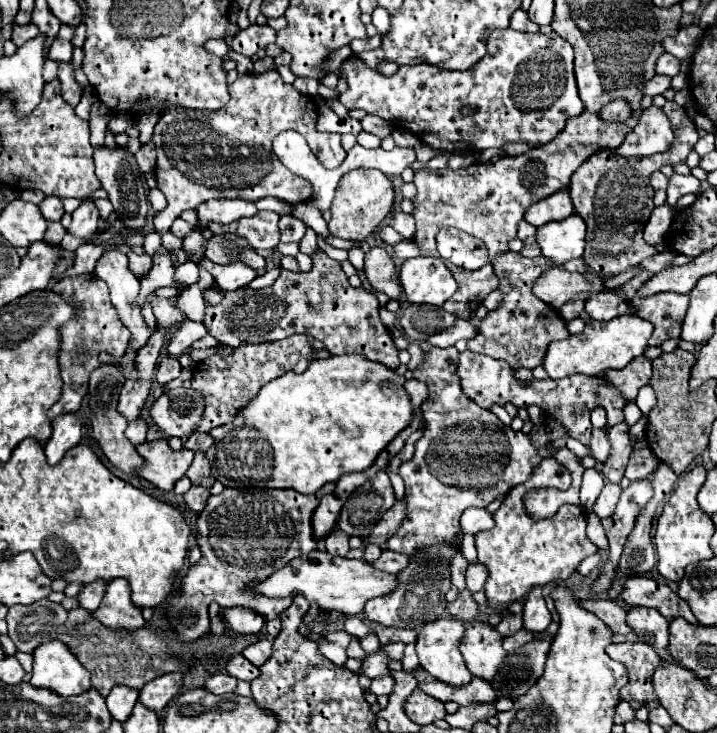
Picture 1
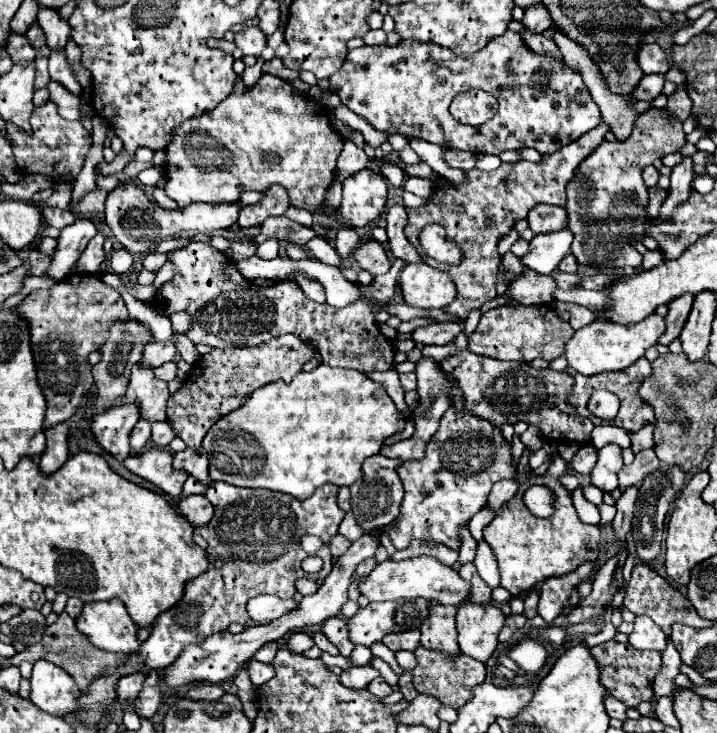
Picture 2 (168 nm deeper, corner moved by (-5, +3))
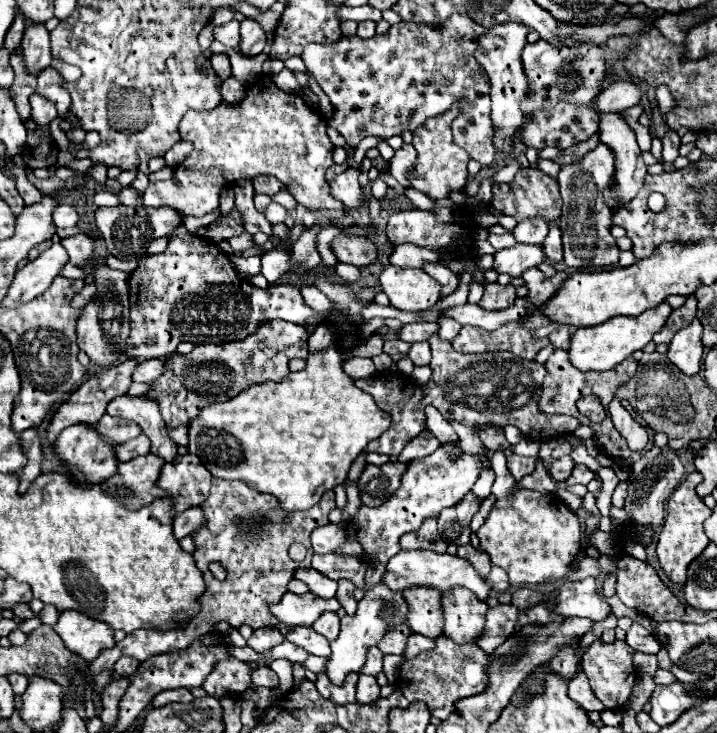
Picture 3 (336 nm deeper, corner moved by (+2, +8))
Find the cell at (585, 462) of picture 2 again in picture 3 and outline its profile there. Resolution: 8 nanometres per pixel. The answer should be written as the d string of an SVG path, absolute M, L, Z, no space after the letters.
M562 456L562 458L558 458L558 460L554 460L554 462L550 464L550 474L552 474L554 480L564 482L564 480L568 480L568 476L572 474L574 466L576 466L576 464L574 464L572 456Z

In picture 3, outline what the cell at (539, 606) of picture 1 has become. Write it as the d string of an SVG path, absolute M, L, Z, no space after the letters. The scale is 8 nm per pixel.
M592 577L580 582L564 580L564 588L558 590L554 600L554 612L568 618L568 616L584 616L594 622L606 618L610 608L606 608L606 601L596 592L595 579Z

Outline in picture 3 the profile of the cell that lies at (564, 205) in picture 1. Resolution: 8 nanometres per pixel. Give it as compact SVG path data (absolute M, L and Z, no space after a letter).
M534 216L534 218L518 222L512 234L514 234L516 242L542 244L544 238L548 236L548 230L550 230L550 222L544 220L544 218L540 218L540 216Z

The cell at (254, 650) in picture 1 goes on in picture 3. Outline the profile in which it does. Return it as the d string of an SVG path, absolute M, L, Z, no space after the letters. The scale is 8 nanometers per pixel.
M258 628L258 630L254 630L252 636L248 638L248 646L250 646L254 652L262 654L262 652L274 648L276 644L280 644L282 640L284 640L284 636L282 636L276 628Z

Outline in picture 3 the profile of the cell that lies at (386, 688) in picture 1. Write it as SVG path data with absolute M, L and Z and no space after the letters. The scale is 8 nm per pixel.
M360 674L358 680L358 688L356 688L356 700L370 704L374 700L380 698L380 686L376 682L376 676L368 676L368 674Z

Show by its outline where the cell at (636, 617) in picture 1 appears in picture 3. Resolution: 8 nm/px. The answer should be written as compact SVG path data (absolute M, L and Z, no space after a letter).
M634 622L626 632L626 644L644 654L658 654L660 650L660 642L640 622Z

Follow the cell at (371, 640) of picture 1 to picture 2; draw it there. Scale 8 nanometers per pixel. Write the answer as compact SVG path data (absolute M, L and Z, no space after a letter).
M355 647L353 653L351 653L347 659L349 659L349 663L351 663L353 667L363 667L363 665L369 665L371 657L373 657L373 655L371 655L369 649L365 649L365 647Z

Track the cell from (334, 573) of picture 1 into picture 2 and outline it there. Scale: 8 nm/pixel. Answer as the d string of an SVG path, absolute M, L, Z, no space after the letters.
M411 557L405 561L383 561L379 563L367 579L359 583L361 595L373 601L399 601L399 599L427 599L441 605L461 605L469 597L469 581L453 569L437 561L435 557Z

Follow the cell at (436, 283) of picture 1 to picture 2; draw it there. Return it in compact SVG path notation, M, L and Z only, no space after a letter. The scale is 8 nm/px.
M407 263L399 277L403 299L411 307L443 309L455 299L451 277L427 263Z

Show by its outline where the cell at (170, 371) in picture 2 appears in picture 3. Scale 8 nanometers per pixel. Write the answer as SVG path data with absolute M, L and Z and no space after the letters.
M152 358L152 360L146 360L140 364L140 368L136 368L134 372L134 382L154 382L158 380L162 374L164 374L164 362L160 358Z

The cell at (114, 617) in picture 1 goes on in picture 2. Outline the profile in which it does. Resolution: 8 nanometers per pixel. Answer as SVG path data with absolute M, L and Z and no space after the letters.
M119 599L87 603L75 619L75 627L97 649L113 653L131 653L139 649L137 627Z

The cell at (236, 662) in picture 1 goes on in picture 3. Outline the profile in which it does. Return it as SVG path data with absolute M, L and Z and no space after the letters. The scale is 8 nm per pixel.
M258 664L252 670L252 684L254 686L266 686L266 688L274 688L278 684L278 676L276 672L268 666L268 664Z

